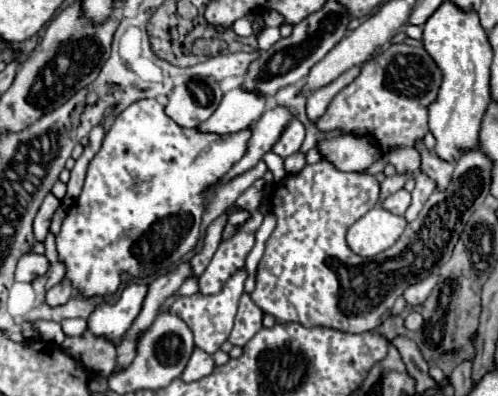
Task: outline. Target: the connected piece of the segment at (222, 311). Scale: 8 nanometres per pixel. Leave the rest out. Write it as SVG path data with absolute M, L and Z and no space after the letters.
M245 269L237 271L221 289L221 293L217 295L209 295L203 297L201 293L195 293L191 297L181 297L175 299L171 305L171 313L175 313L177 317L181 317L193 331L195 335L195 347L203 349L205 353L213 355L229 337L231 329L233 329L233 321L235 321L235 311L239 305L239 297L243 293L243 281L245 281Z

